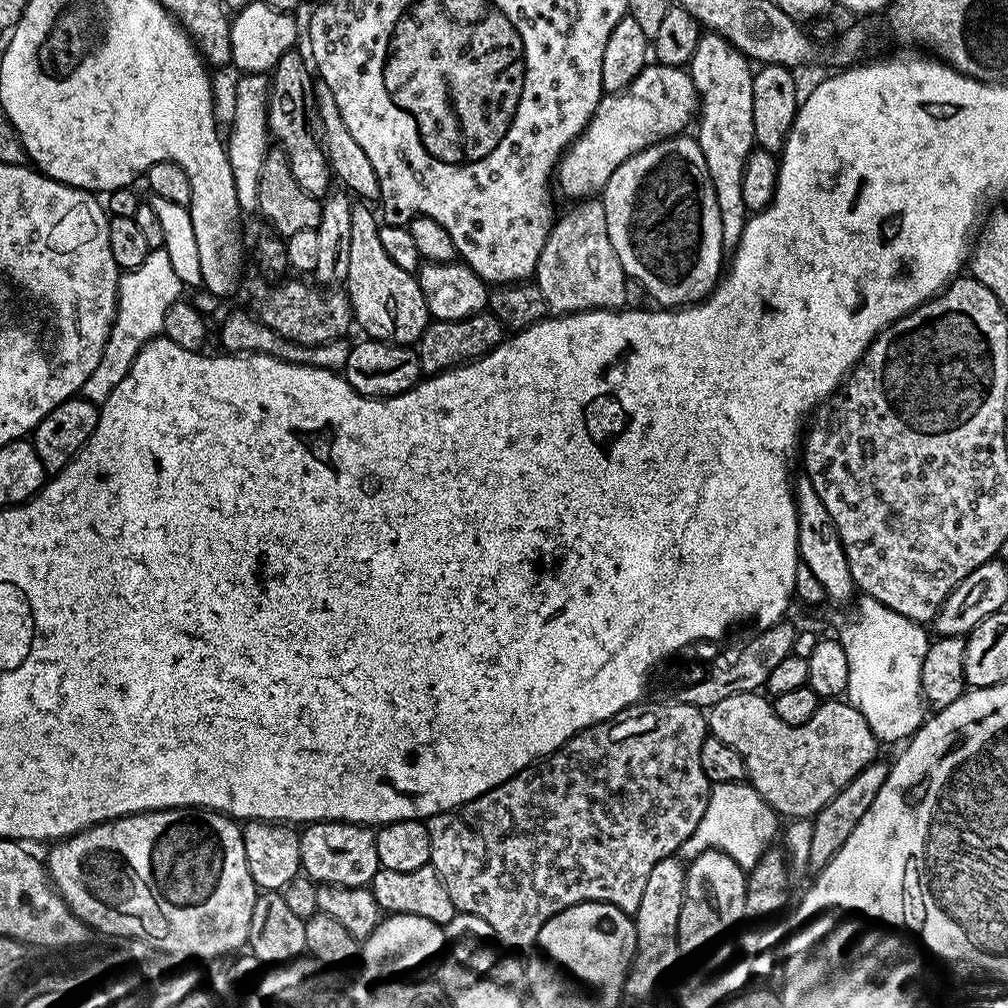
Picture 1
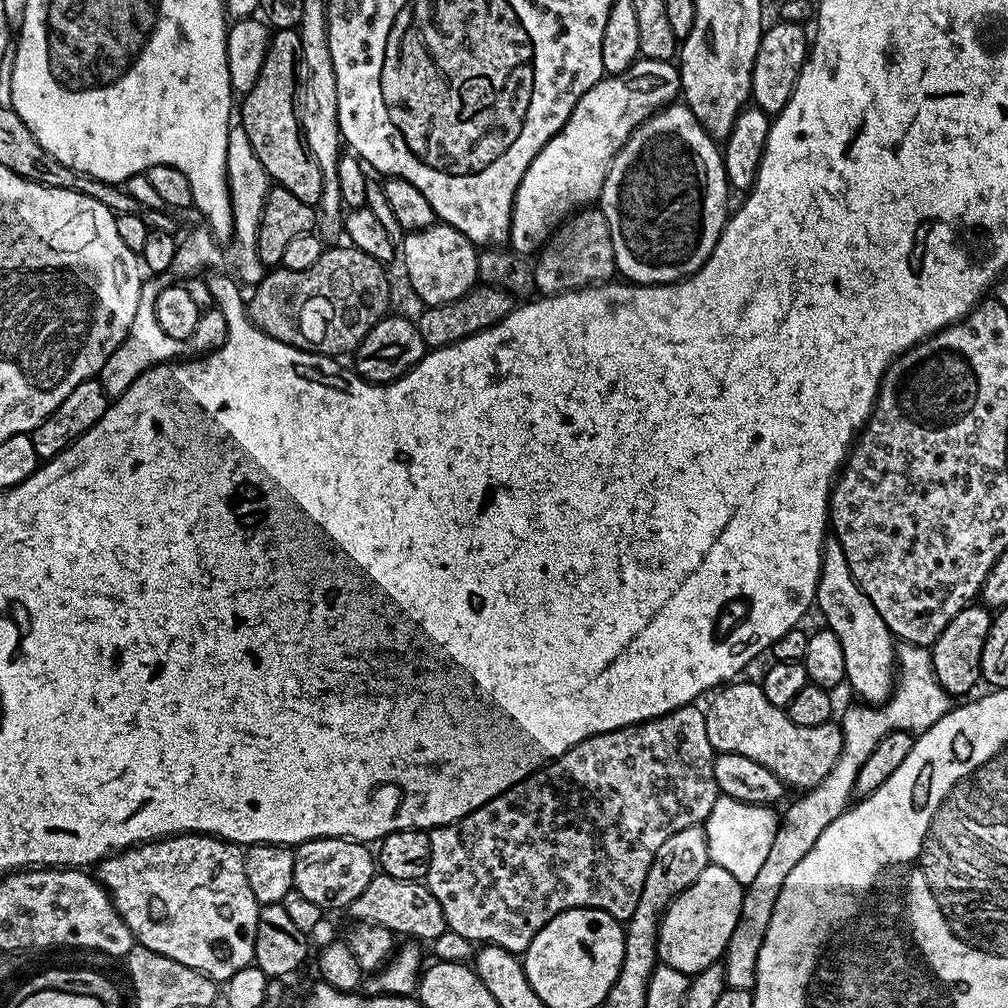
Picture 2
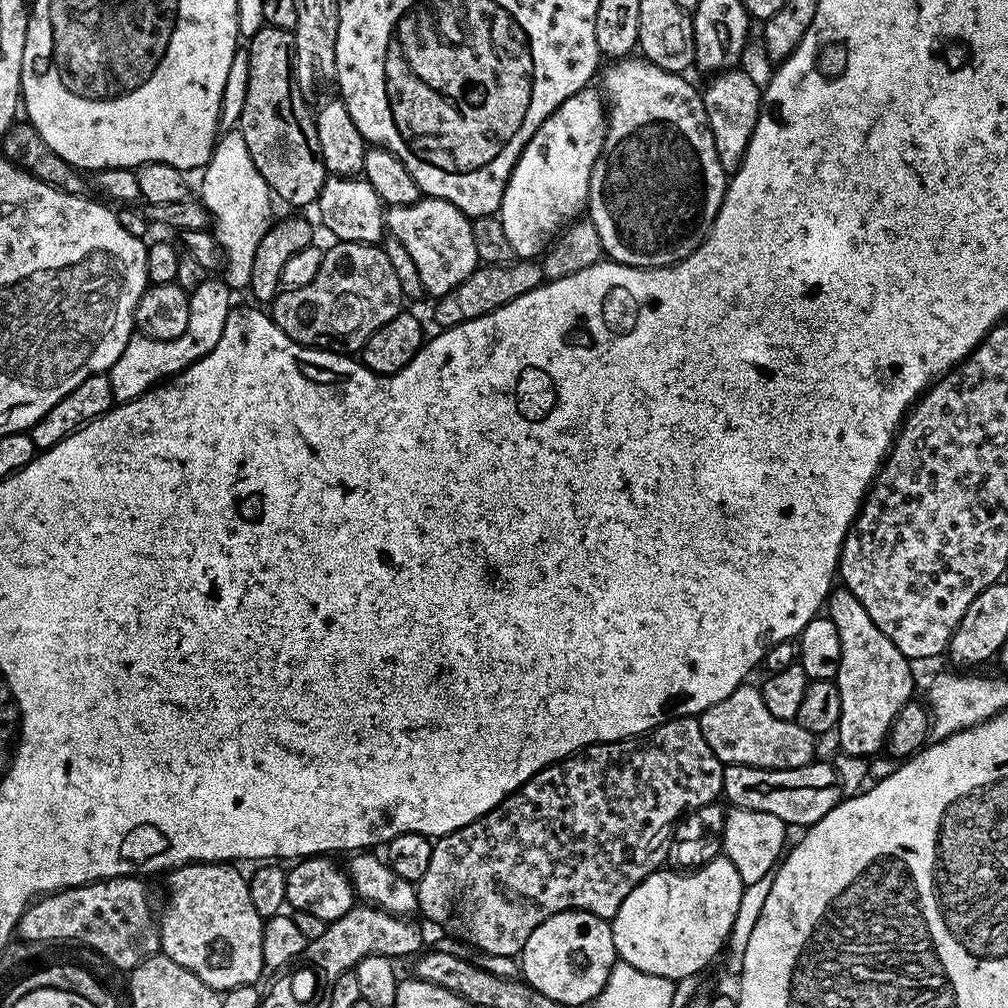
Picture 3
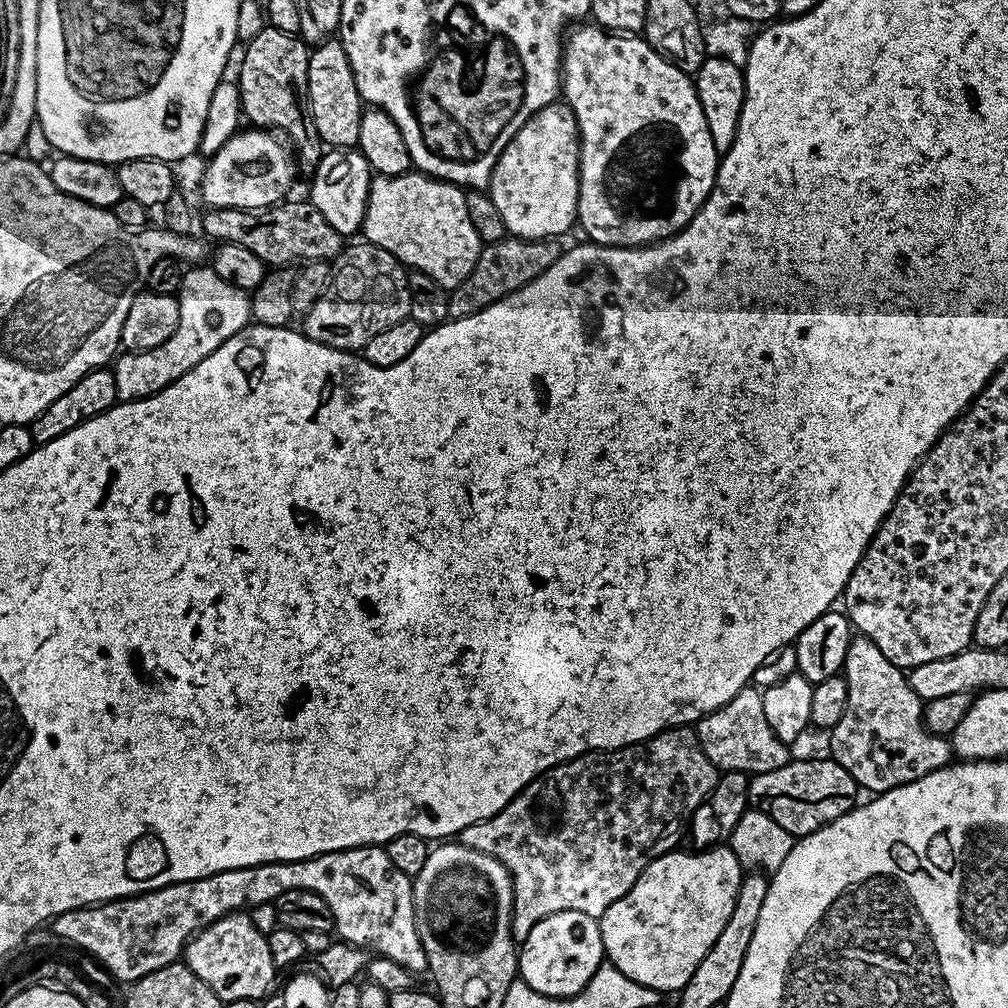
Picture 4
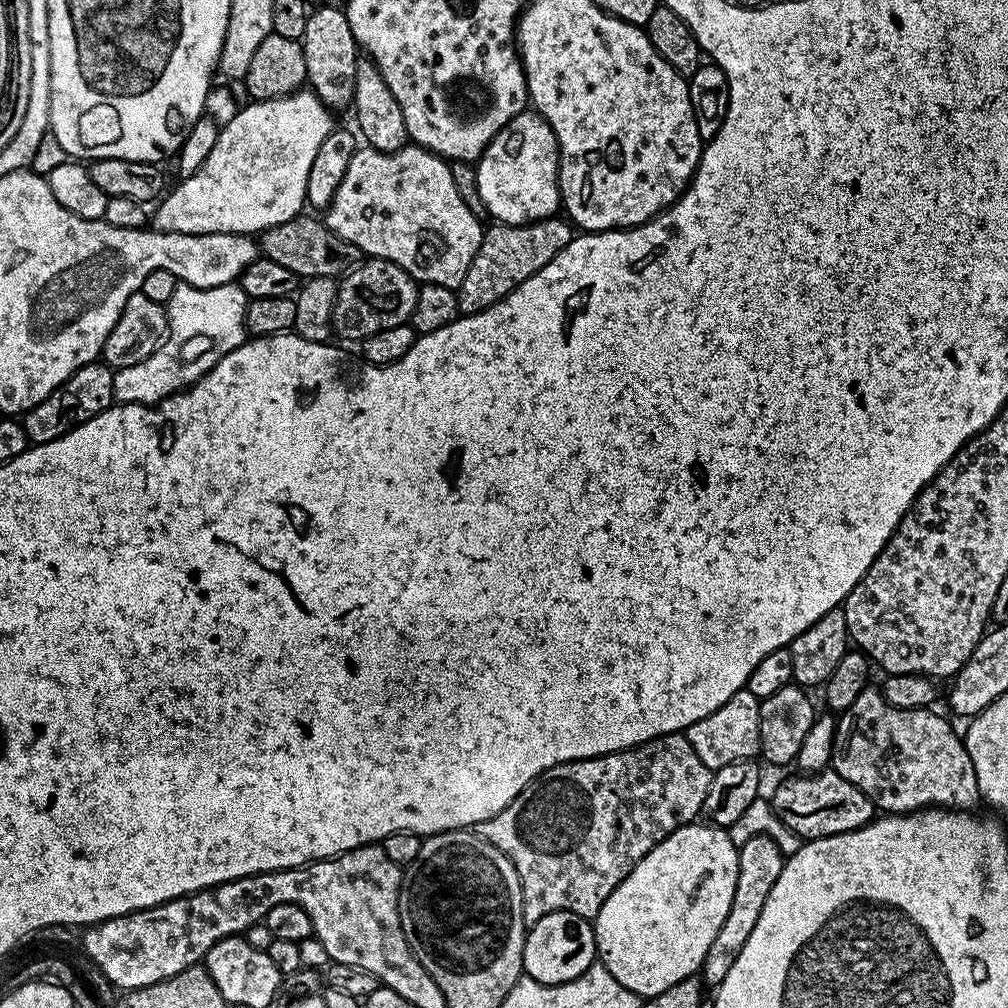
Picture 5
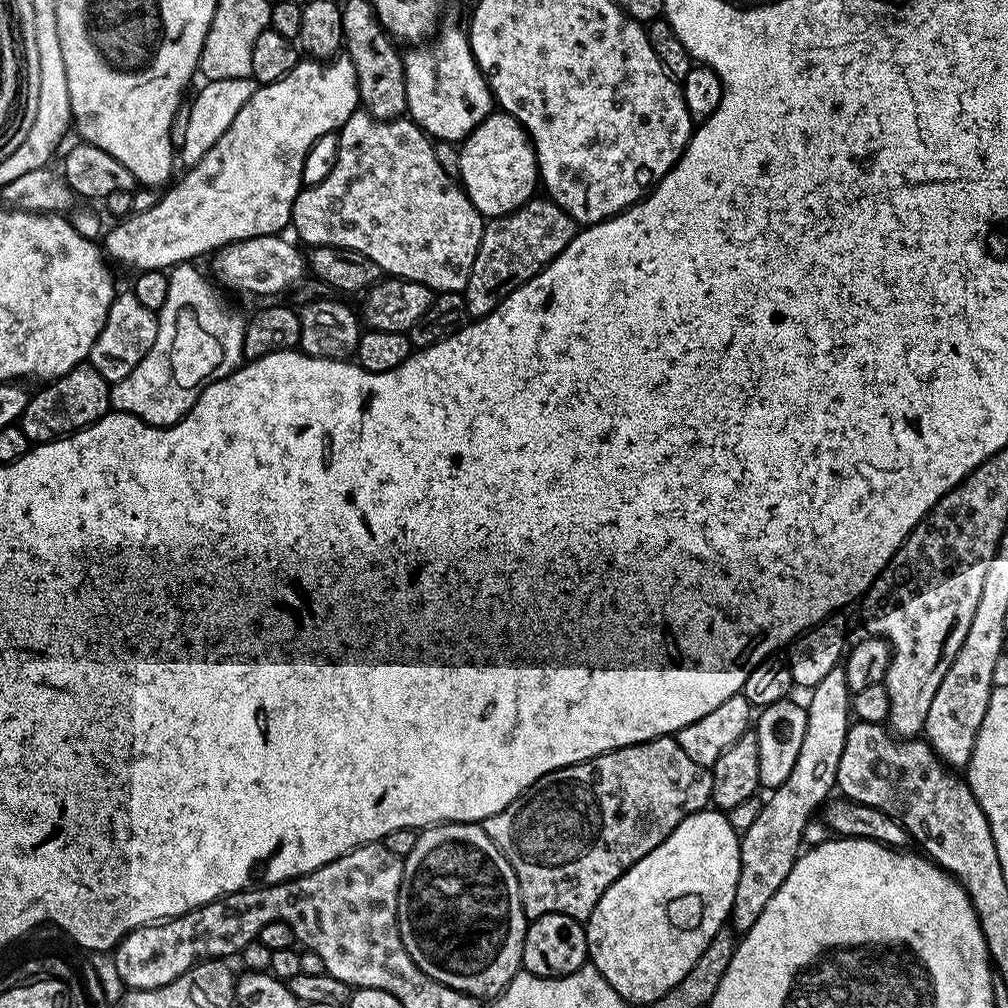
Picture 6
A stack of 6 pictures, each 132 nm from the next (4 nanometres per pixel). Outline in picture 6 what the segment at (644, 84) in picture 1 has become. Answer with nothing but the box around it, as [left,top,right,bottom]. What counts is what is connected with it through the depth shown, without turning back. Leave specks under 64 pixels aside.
[459,111,538,218]

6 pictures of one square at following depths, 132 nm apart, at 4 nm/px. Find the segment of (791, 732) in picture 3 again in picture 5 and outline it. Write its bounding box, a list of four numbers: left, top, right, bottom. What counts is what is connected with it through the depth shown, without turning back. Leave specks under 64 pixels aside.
[686,686,760,770]

